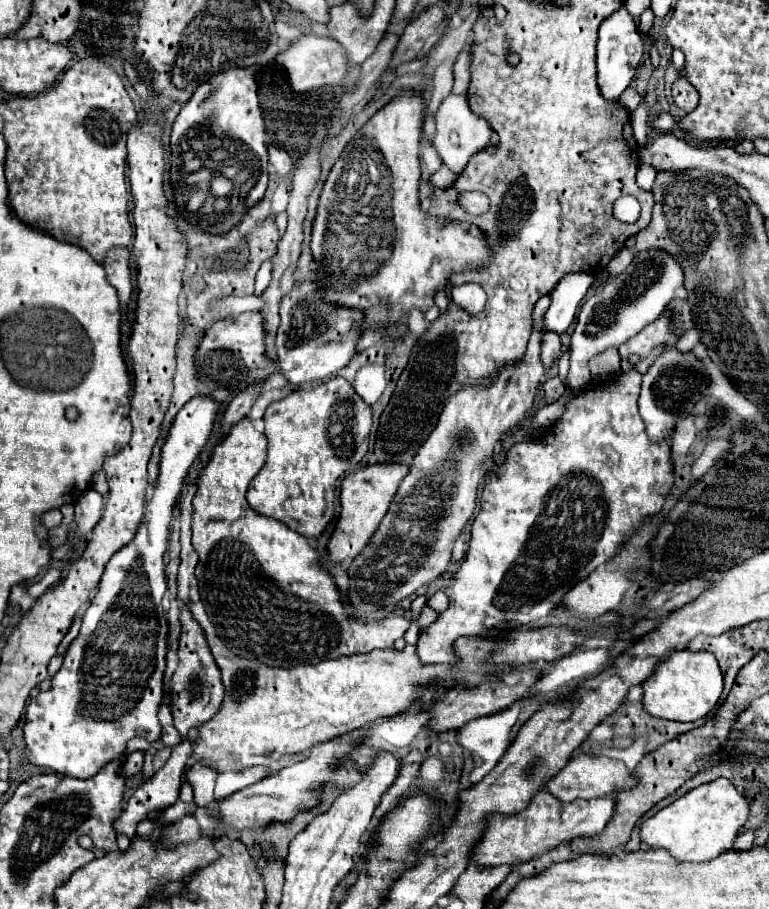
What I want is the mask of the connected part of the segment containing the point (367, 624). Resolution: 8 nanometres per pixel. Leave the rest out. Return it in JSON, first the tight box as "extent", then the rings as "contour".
{"extent":[192,417,408,667],"contour":[[[244,417],[232,425],[210,453],[208,463],[198,469],[196,495],[192,501],[192,545],[200,557],[196,579],[202,603],[218,637],[228,645],[228,649],[232,649],[232,653],[264,661],[272,667],[314,665],[324,659],[392,647],[392,643],[402,639],[406,633],[408,619],[388,617],[382,621],[364,621],[348,617],[342,609],[336,583],[318,565],[318,553],[308,545],[308,541],[300,533],[288,529],[282,521],[264,517],[248,505],[246,489],[266,461],[266,447],[266,435],[254,429],[250,417]]]}

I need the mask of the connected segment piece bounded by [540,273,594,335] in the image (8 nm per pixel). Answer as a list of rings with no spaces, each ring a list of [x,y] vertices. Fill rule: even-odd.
[[[570,273],[568,277],[560,279],[556,289],[552,291],[552,305],[548,307],[542,319],[544,321],[544,327],[540,331],[542,335],[566,333],[592,281],[594,281],[594,275],[588,275],[588,273]]]

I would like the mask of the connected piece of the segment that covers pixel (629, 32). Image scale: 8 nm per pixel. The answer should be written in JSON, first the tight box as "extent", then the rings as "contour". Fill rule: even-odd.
{"extent":[598,7,644,99],"contour":[[[620,7],[616,13],[612,13],[608,19],[602,21],[598,29],[598,87],[604,97],[608,99],[618,99],[622,91],[630,85],[634,71],[642,59],[644,53],[644,43],[638,33],[634,17],[628,13],[626,7]]]}

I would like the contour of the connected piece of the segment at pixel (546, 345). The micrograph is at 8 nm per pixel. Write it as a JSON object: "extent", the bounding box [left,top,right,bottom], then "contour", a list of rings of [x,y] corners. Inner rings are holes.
{"extent":[542,337,560,367],"contour":[[[542,337],[542,363],[546,367],[552,367],[560,357],[560,337]]]}

